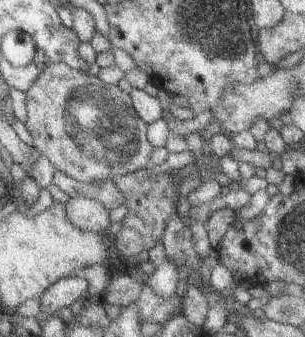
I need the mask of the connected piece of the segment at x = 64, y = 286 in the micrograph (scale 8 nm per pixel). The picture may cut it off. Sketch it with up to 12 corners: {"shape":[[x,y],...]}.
{"shape":[[80,277],[61,278],[38,296],[40,311],[51,315],[87,292]]}

